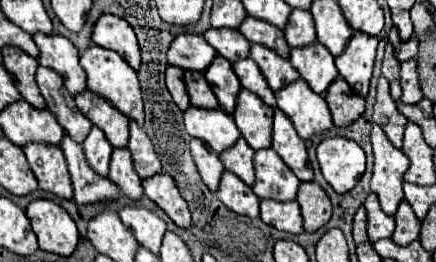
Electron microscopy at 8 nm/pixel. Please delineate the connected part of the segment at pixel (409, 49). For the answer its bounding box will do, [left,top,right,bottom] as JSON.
[388,27,418,61]

